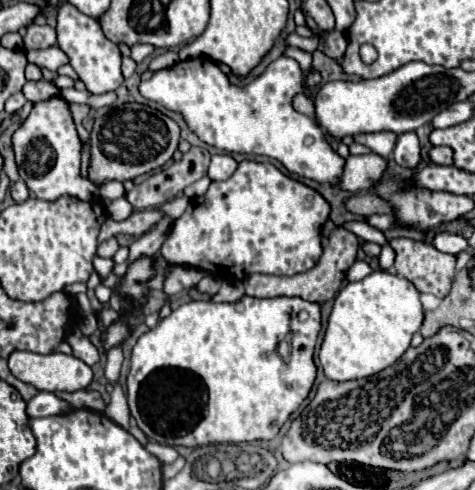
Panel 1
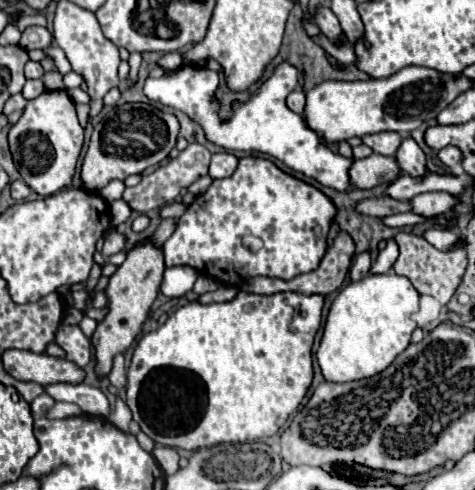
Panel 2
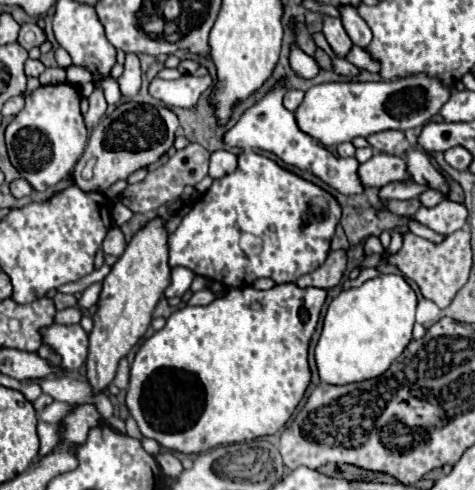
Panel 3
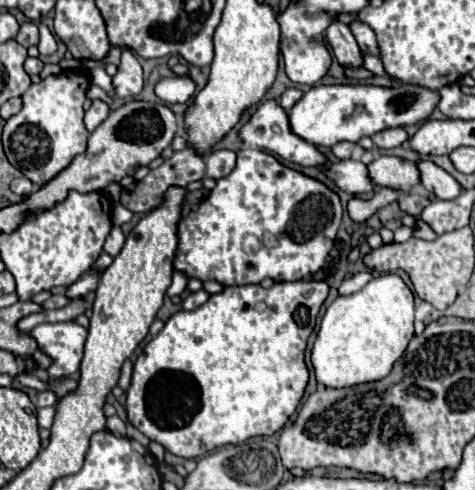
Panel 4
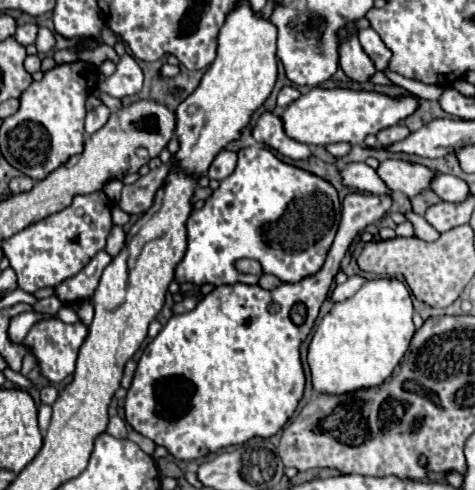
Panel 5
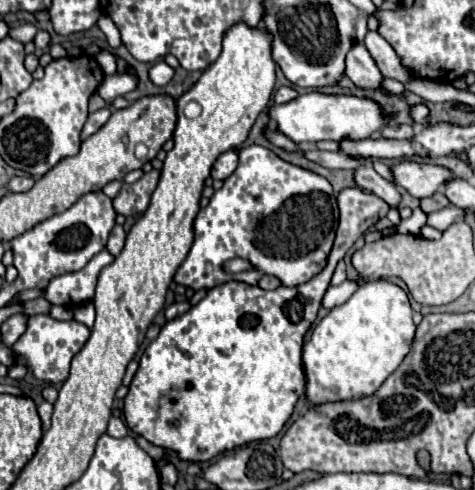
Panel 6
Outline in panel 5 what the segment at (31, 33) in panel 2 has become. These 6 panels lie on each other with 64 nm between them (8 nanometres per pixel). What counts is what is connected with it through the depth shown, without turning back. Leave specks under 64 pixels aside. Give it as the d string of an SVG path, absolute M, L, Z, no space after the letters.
M22 24L18 26L14 38L22 44L22 46L28 46L28 44L34 44L38 33L38 26L36 24Z

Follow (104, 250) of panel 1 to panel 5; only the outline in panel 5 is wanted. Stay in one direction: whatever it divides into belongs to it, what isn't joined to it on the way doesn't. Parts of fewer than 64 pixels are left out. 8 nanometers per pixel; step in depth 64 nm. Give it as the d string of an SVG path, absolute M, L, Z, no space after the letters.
M114 226L106 242L106 252L110 256L116 256L122 250L122 246L124 246L124 230L120 226Z

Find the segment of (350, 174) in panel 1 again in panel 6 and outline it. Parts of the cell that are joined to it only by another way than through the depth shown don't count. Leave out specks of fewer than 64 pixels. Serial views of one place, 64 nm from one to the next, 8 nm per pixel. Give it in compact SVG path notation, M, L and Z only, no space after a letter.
M412 160L394 164L390 166L390 170L392 170L394 186L406 190L414 198L432 196L440 188L440 184L444 184L444 180L452 178L452 172L442 166L418 164Z

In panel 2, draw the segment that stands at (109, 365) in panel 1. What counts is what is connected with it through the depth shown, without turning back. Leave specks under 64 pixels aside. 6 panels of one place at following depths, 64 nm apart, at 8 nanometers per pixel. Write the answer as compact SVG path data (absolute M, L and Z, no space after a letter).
M122 354L114 356L114 362L112 362L112 370L108 374L108 380L116 388L124 388L126 386L126 370L124 370L124 356Z

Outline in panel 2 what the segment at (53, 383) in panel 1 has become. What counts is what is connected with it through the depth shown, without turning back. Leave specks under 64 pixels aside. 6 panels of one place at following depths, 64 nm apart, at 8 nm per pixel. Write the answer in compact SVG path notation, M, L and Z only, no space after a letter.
M8 350L4 352L2 362L6 372L16 380L36 382L44 388L58 382L80 384L86 378L86 372L66 358L54 358L28 350Z

